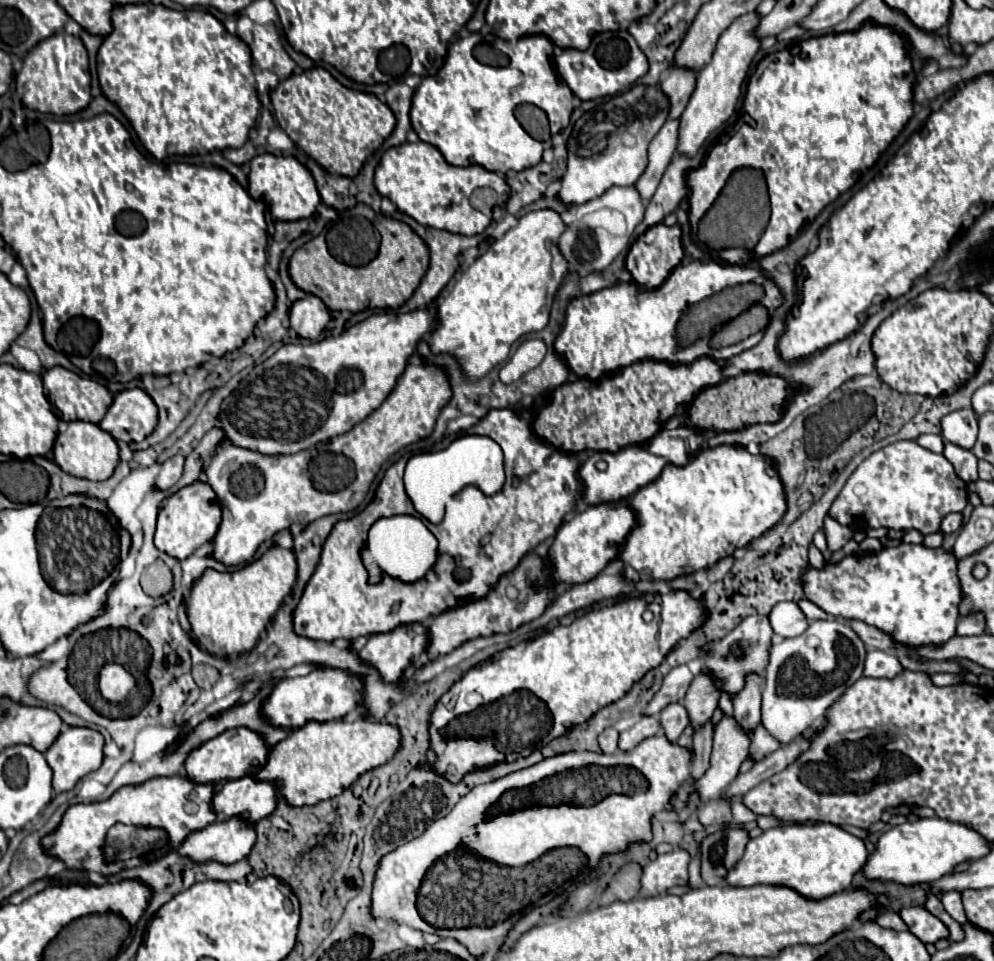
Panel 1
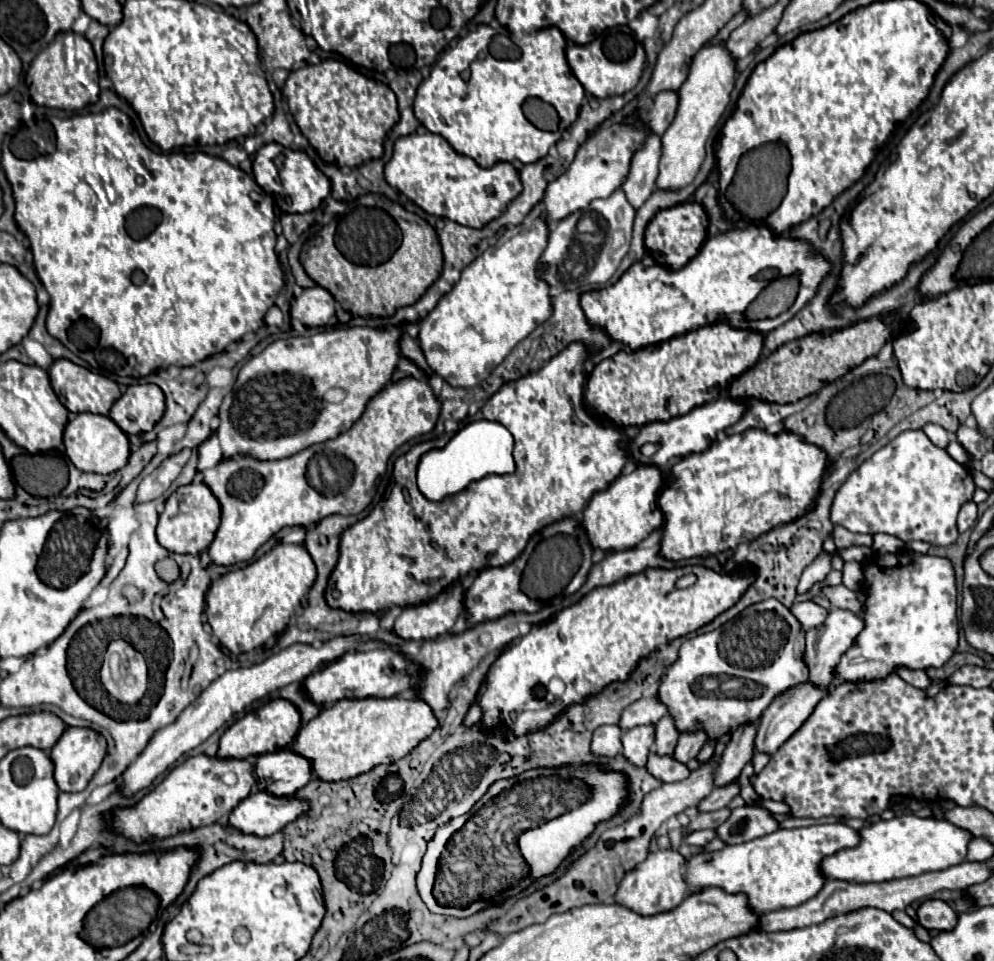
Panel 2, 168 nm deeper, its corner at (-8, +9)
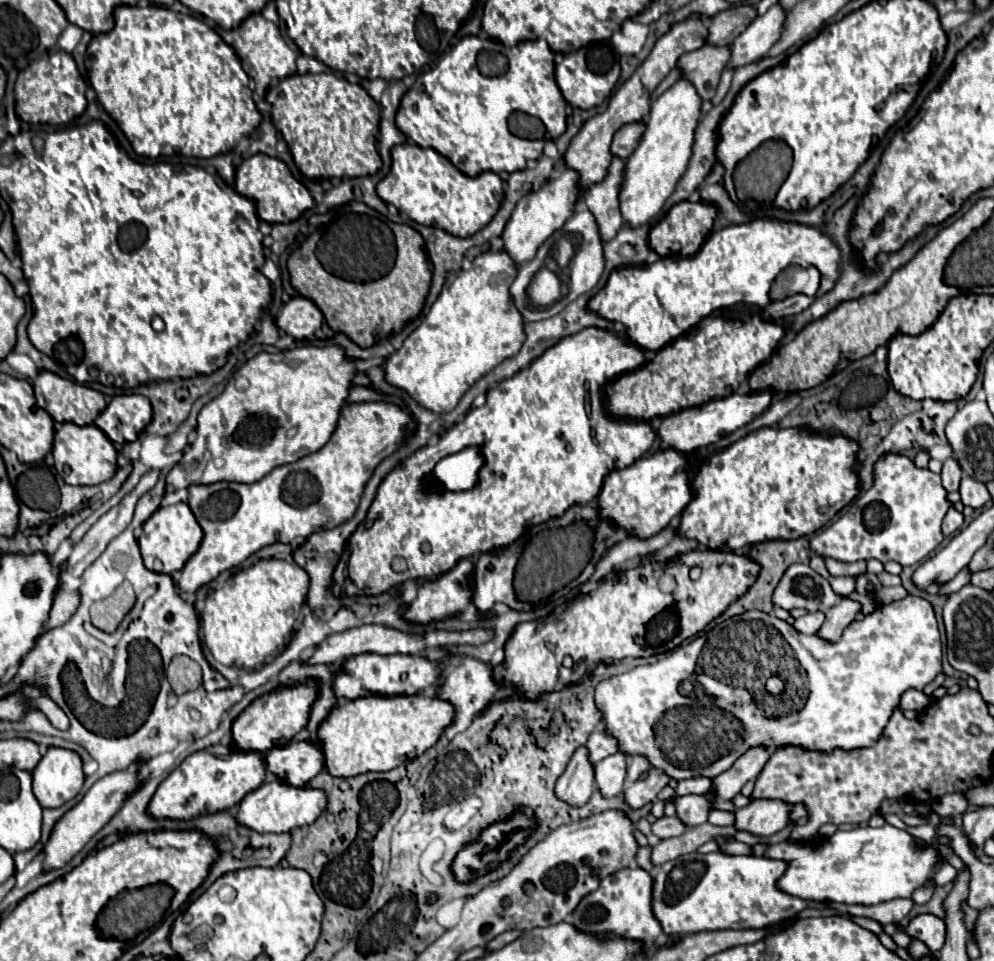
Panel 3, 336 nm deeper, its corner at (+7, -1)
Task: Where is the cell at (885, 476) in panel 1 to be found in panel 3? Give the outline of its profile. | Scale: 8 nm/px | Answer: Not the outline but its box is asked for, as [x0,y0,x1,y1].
[810,453,950,565]

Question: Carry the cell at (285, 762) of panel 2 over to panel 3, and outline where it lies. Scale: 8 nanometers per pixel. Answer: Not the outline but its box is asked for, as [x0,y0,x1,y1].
[264,741,324,787]

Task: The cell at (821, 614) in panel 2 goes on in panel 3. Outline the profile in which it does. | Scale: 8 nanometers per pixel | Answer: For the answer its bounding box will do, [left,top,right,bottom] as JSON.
[792,611,824,635]

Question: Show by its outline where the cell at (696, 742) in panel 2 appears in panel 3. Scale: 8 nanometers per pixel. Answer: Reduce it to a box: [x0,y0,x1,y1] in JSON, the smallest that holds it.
[623,767,670,809]

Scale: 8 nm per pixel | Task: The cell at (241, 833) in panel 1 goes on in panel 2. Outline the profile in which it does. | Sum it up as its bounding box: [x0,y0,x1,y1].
[229,789,311,837]

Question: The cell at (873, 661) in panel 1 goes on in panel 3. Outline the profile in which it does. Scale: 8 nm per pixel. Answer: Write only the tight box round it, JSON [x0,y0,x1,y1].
[900,689,928,711]

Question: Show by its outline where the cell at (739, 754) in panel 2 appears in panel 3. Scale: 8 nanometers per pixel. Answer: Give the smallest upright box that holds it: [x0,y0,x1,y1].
[676,793,712,827]

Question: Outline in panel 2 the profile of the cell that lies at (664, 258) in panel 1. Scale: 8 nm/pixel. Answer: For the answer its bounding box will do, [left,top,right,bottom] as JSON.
[645,201,707,269]

